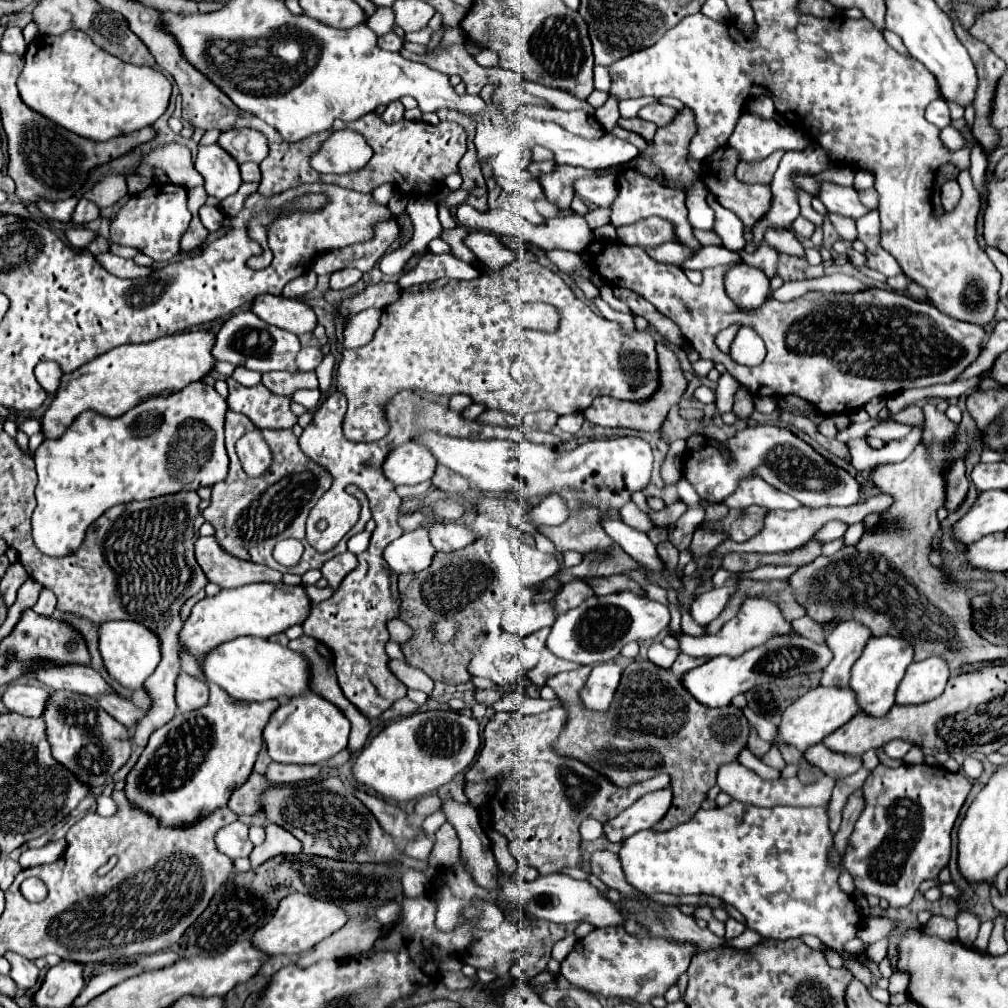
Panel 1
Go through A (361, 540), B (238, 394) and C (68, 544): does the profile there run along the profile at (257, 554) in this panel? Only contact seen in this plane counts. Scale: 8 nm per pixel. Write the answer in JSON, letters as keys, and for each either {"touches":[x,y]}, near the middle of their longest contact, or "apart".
{"A":{"touches":[352,536]},"B":{"touches":[255,425]},"C":{"touches":[226,450]}}

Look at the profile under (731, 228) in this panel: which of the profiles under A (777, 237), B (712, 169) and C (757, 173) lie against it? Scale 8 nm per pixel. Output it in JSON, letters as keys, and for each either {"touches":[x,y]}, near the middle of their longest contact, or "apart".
{"A":"apart","B":{"touches":[727,208]},"C":"apart"}

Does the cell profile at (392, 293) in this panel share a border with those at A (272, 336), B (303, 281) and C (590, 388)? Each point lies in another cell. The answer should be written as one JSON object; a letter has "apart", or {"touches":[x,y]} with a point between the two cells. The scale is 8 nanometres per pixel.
{"A":"apart","B":"apart","C":{"touches":[394,301]}}

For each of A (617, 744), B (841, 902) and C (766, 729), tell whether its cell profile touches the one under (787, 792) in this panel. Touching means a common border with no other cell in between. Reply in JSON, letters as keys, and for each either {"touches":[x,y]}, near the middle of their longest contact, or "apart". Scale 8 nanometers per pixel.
{"A":{"touches":[721,766]},"B":{"touches":[777,805]},"C":"apart"}

